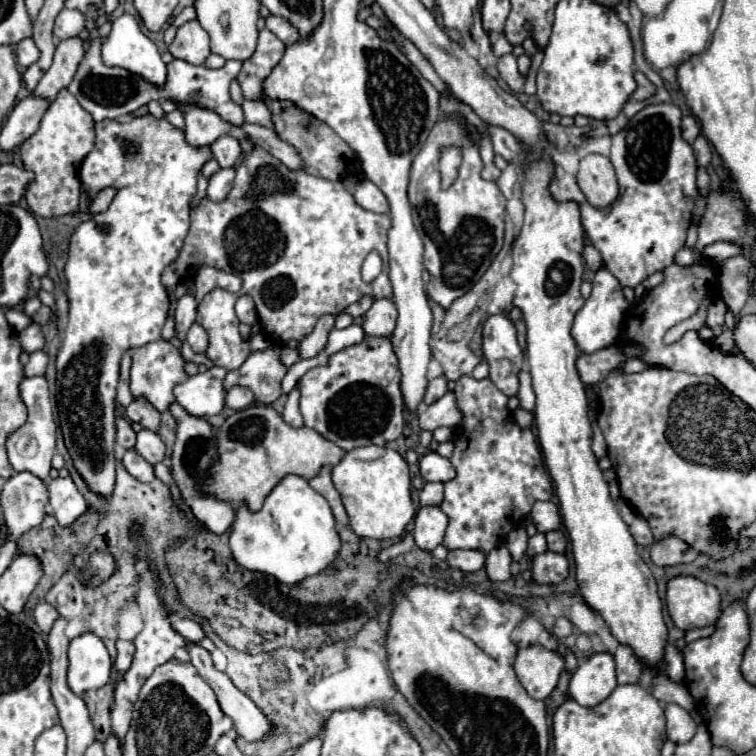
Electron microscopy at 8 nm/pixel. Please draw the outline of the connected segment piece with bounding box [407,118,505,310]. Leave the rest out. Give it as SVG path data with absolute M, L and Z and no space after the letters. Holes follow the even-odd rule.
M443 118L435 124L423 150L411 164L407 194L413 210L413 224L425 244L423 264L431 274L427 294L445 310L485 274L503 244L505 196L495 182L481 178L481 168L483 164L479 150L471 144L463 126L449 118ZM449 144L463 148L463 164L457 180L447 190L443 190L437 160L439 150Z

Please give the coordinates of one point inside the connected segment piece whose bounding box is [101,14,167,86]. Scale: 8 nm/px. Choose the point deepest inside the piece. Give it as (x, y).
(126, 46)

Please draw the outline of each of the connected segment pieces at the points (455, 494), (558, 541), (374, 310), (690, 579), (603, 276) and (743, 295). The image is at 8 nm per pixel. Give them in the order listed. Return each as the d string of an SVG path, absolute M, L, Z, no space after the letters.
M469 374L461 376L453 392L457 398L457 408L463 414L463 420L453 438L455 450L451 456L451 464L455 466L457 476L445 482L445 498L439 506L449 516L449 528L445 532L443 544L449 550L479 548L489 552L491 548L499 546L505 540L505 536L521 524L523 518L527 518L531 506L537 500L551 500L553 484L551 484L551 476L543 468L545 466L543 456L531 428L521 428L515 422L513 414L507 410L507 396L489 378L475 380Z
M559 530L547 532L545 538L547 538L547 546L549 546L551 552L563 552L563 550L565 550L565 544L567 544L567 542L565 542L565 536L563 536Z
M375 300L363 316L363 330L367 336L391 338L397 322L397 308L391 300Z
M675 576L667 582L667 610L681 630L715 624L721 612L719 590L695 576Z
M599 268L595 274L595 280L593 280L593 292L587 298L585 306L577 312L573 328L571 328L571 336L577 344L577 348L583 354L595 354L595 352L603 350L605 346L615 344L617 338L621 336L621 330L623 330L627 306L629 304L623 298L623 288L619 286L617 278L607 268Z
M733 256L719 264L719 296L733 310L735 324L741 317L741 308L749 296L749 270L751 260L745 256Z

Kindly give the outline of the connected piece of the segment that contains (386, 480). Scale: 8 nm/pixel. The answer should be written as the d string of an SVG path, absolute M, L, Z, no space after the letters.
M385 446L349 450L341 464L333 466L331 478L349 514L349 526L353 532L357 532L357 536L389 540L405 534L415 516L415 504L411 500L409 466L395 450Z

